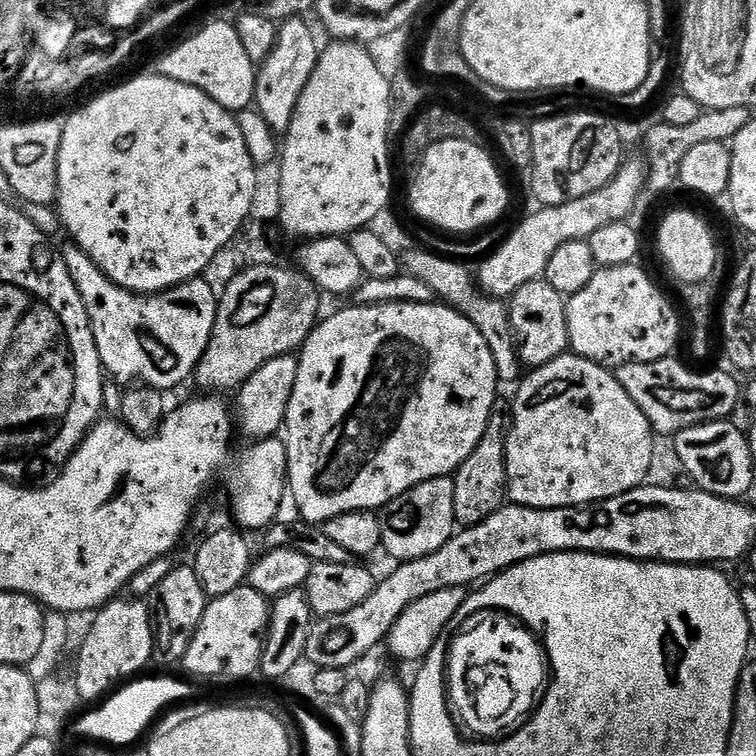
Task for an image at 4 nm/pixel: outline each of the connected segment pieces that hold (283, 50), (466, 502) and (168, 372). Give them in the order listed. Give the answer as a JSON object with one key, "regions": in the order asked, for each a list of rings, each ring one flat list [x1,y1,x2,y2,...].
{"regions":[[[293,18,280,24,278,42,256,73,254,107,277,134,287,133,298,98,302,98,302,90,306,90,306,82,310,82,310,74,314,74,314,66,320,60,321,45,316,45,316,36,304,20,307,19]],[[497,398,492,407,490,418,488,419,488,425,478,442,478,446,474,446,470,458,466,458,466,462,462,462,462,466,456,469,454,473,454,514,456,515,457,525,467,526,469,524,477,524,486,518,490,518,490,514,494,514,499,508,504,507,508,494,506,442,508,441,508,435,511,429,512,400,508,398,506,400,504,398]],[[71,242,65,244,62,255,66,262,66,270,70,270,70,278,74,286,78,286,78,294,86,306,86,314,105,373,111,379,113,376,114,379,121,380,124,386,139,382,149,388,161,390,176,388,187,376,189,379,195,373,198,362,204,351,208,349,208,343,212,337,218,303,217,289,212,289,207,284,207,279,197,278,165,292,155,294,131,292,113,282,94,262,94,258,86,254,86,250,82,250,77,244]]]}

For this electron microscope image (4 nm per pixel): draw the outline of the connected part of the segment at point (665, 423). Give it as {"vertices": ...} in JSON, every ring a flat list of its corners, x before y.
{"vertices":[[676,359,630,362,614,372,622,390,626,390,626,394,634,398,638,410,646,414,652,424,653,433,672,438,676,433,695,424,729,419,740,400,742,404,742,384,724,372,695,372]]}

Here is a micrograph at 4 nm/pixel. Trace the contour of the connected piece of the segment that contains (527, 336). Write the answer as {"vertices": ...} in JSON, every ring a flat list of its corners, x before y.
{"vertices":[[541,278,526,282,526,286,518,286,508,304,508,317,512,323,521,365,529,369,541,368,569,351,566,298,561,292,554,290,548,280]]}

